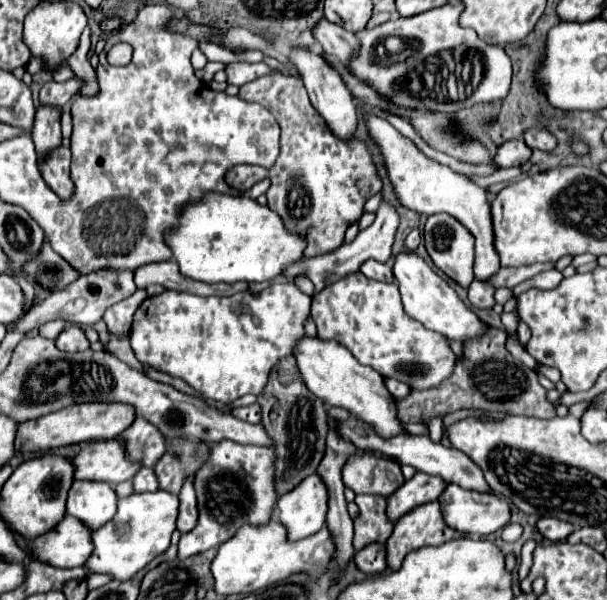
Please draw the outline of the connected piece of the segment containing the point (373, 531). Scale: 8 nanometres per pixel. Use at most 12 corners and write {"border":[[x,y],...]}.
{"border":[[357,495],[355,551],[385,543],[385,497]]}

